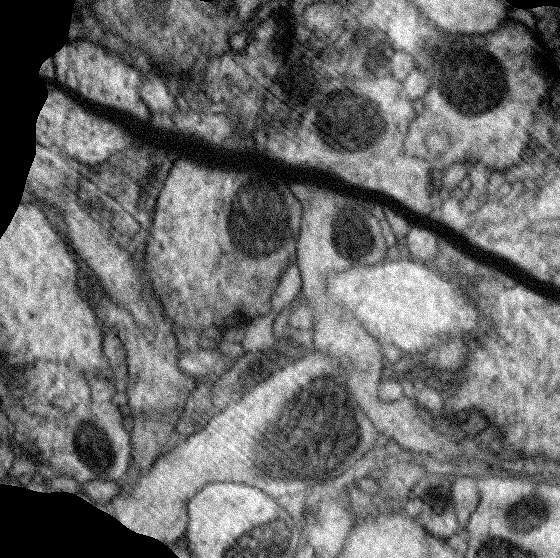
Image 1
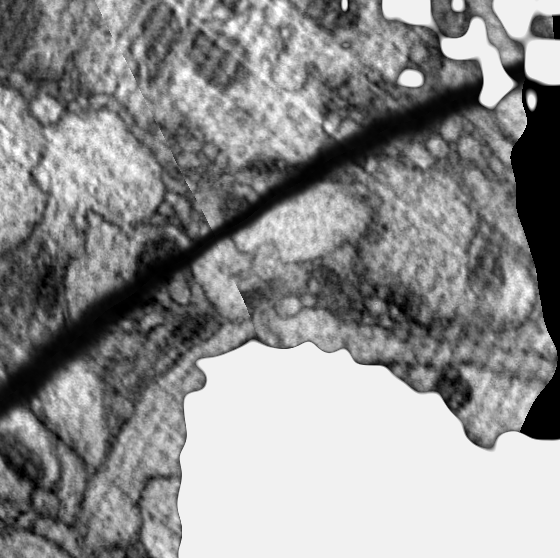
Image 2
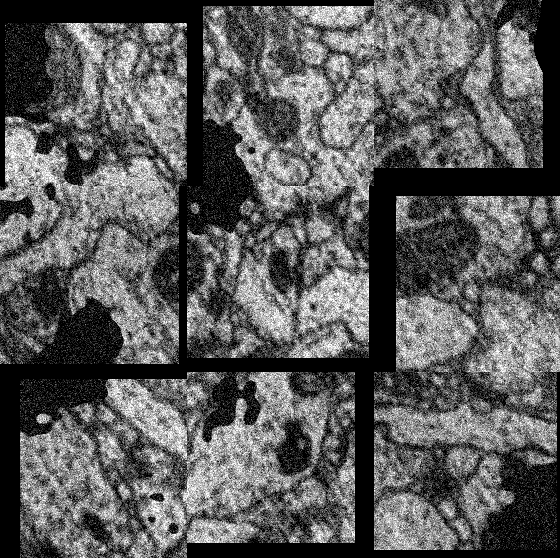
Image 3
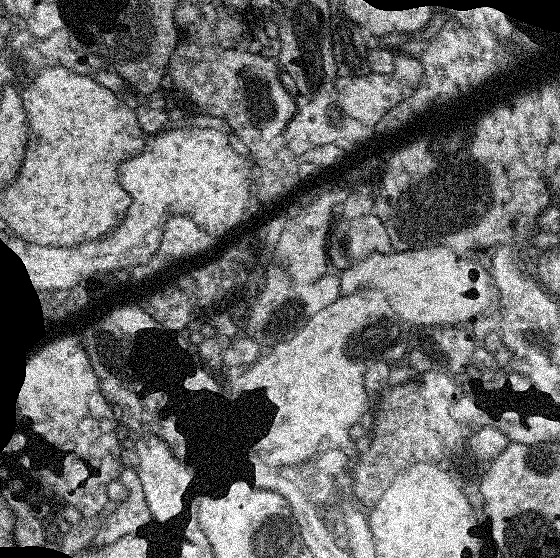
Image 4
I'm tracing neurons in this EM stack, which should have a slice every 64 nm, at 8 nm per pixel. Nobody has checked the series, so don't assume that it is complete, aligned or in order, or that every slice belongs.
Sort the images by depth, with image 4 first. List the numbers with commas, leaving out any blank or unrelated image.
4, 3, 2, 1

